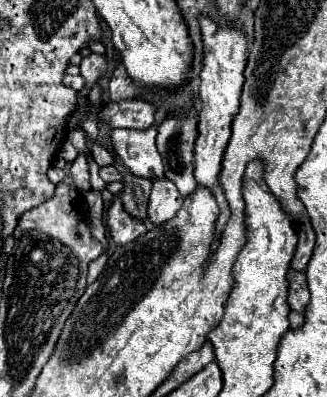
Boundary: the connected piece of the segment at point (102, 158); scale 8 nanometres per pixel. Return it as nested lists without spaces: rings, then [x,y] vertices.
[[[93,145],[91,147],[91,151],[93,151],[93,157],[95,157],[95,161],[97,161],[97,165],[99,167],[107,167],[107,165],[113,165],[113,157],[109,155],[109,151],[107,149],[103,149],[101,145]]]

